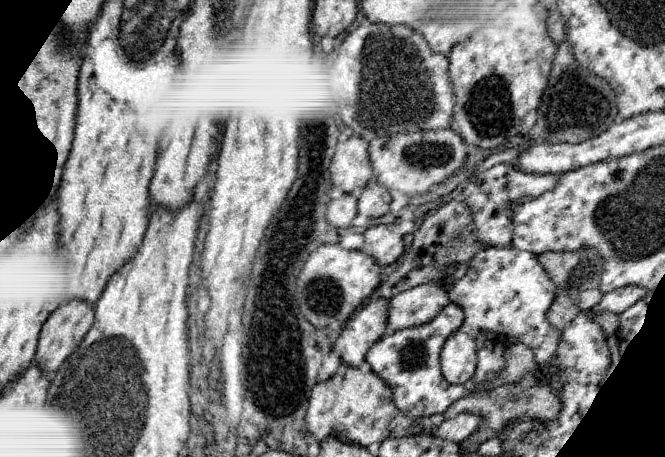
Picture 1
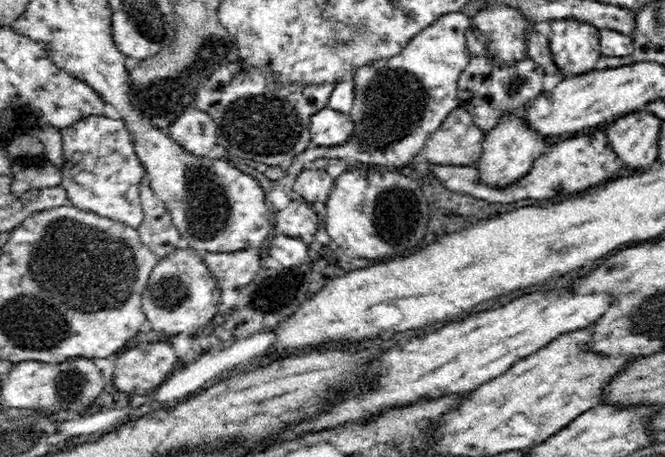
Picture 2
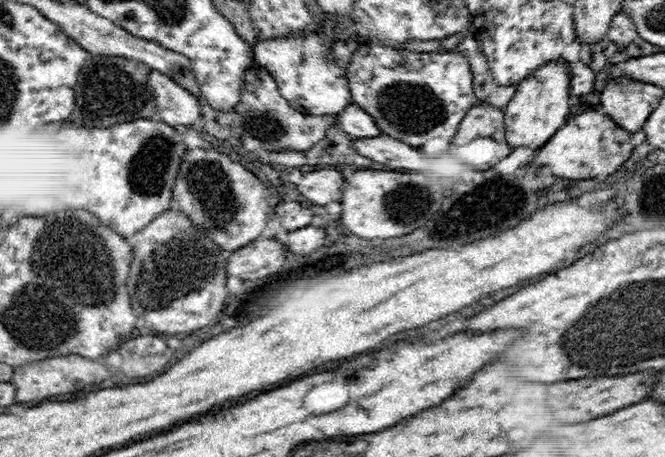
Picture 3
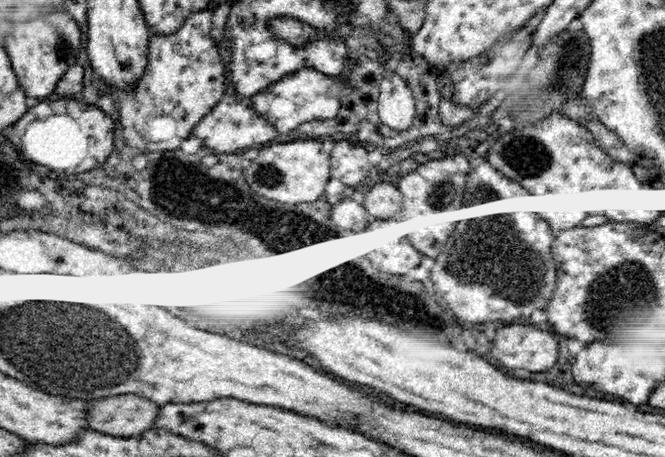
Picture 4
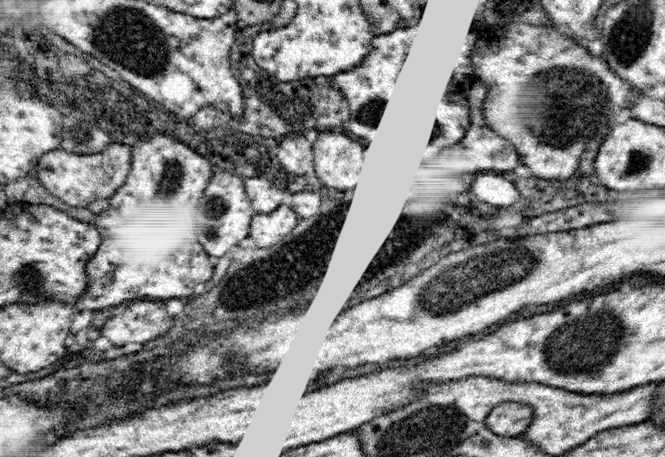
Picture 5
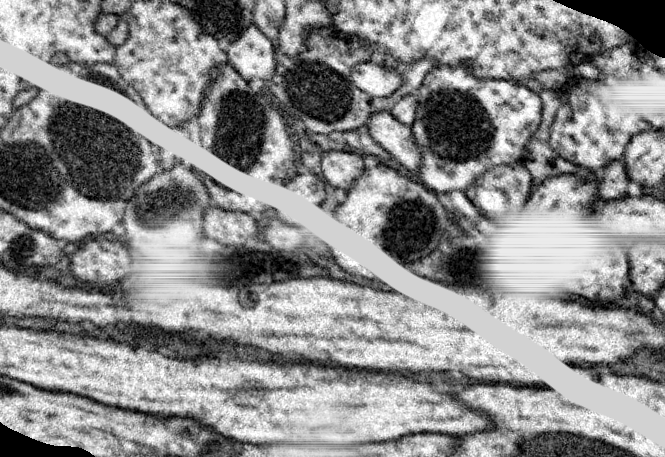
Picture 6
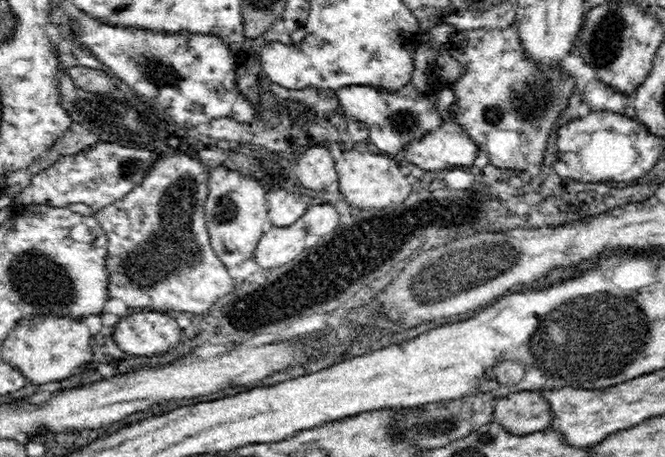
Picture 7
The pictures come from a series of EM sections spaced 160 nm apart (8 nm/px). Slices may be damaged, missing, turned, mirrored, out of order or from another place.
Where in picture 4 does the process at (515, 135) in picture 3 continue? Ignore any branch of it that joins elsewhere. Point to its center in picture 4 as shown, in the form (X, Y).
(118, 40)

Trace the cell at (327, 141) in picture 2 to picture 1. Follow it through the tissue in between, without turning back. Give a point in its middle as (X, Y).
(369, 324)

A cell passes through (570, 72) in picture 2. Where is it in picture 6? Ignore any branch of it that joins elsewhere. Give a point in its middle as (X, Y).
(652, 156)

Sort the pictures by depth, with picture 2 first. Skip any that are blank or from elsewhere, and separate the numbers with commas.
2, 6, 3, 1, 4, 7, 5

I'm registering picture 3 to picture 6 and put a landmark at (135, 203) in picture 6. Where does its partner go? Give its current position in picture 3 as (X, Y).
(142, 298)

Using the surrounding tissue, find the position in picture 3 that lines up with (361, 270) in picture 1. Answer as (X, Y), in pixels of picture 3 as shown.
(362, 184)

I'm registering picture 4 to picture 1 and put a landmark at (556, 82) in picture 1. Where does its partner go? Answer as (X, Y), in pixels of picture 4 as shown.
(570, 106)

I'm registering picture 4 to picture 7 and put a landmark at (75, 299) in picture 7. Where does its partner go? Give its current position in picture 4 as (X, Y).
(593, 313)

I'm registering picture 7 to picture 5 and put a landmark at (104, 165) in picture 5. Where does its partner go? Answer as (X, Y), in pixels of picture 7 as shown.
(104, 166)

